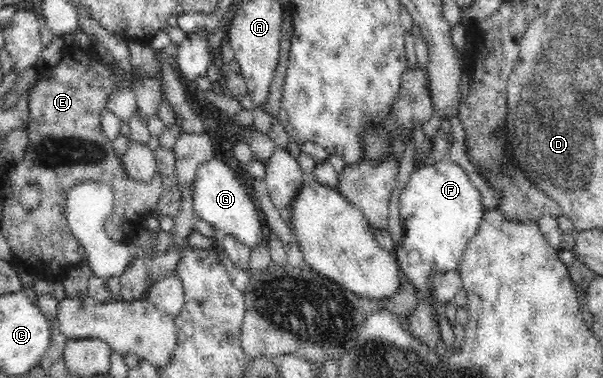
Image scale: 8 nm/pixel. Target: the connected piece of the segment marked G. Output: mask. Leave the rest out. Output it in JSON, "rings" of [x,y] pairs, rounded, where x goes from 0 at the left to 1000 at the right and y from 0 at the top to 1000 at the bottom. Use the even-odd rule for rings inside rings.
{"rings":[[[350,418],[325,450],[318,492],[320,566],[355,606],[363,624],[381,624],[418,656],[434,646],[434,587],[411,505],[388,452],[370,426]]]}

